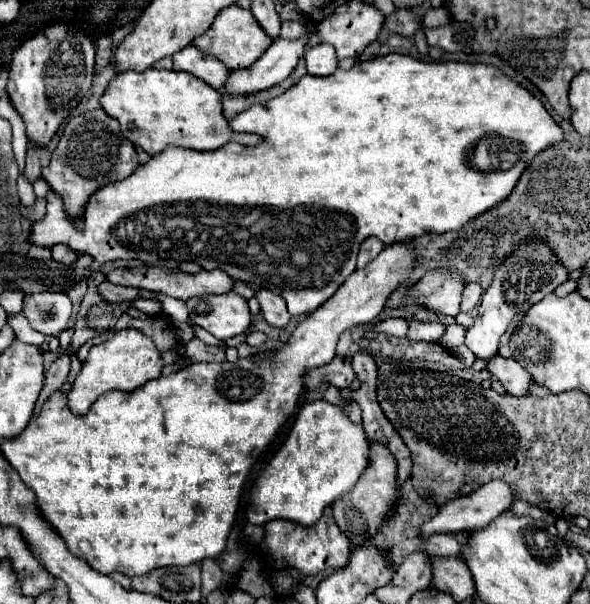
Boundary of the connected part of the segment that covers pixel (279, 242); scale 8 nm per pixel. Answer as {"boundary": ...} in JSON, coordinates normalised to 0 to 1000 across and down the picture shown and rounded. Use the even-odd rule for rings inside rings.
{"boundary":[[[659,88],[653,94],[636,94],[629,101],[605,101],[592,118],[571,114],[561,127],[527,127],[517,124],[500,137],[493,147],[486,147],[480,157],[456,164],[446,174],[429,174],[425,180],[405,187],[398,197],[392,197],[395,217],[412,220],[436,220],[446,233],[432,243],[412,243],[405,237],[388,237],[368,250],[310,250],[303,243],[283,243],[280,253],[269,253],[256,260],[246,273],[236,273],[222,293],[178,306],[175,313],[164,313],[147,333],[144,353],[141,353],[141,376],[131,379],[124,363],[107,346],[107,329],[93,320],[80,320],[80,353],[69,366],[59,366],[49,382],[49,402],[63,409],[86,412],[97,402],[107,402],[120,409],[131,419],[147,419],[161,432],[188,435],[188,432],[222,432],[232,429],[239,435],[266,435],[280,429],[297,432],[334,432],[344,445],[375,445],[392,462],[415,465],[422,472],[442,472],[473,492],[483,495],[486,512],[497,525],[520,522],[534,515],[541,505],[547,505],[578,472],[581,465],[602,449],[602,432],[608,419],[608,406],[622,392],[642,392],[649,406],[666,406],[676,399],[690,399],[720,386],[754,386],[754,382],[775,382],[802,359],[815,356],[819,349],[832,346],[836,339],[849,336],[863,326],[869,316],[880,290],[897,273],[897,267],[917,253],[917,247],[951,237],[954,217],[937,200],[937,194],[927,187],[920,171],[903,161],[890,144],[876,141],[863,127],[856,127],[842,111],[832,108],[798,108],[798,104],[714,104],[693,91]],[[819,227],[819,283],[805,283],[795,273],[795,253],[805,243],[805,237]]]}

